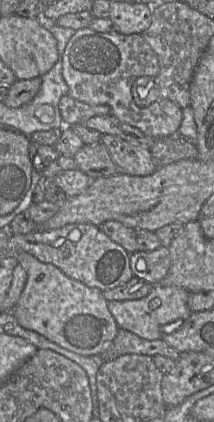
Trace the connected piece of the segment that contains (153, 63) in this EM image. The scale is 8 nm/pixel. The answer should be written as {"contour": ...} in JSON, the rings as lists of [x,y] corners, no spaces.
{"contour":[[[86,27],[75,31],[62,56],[62,76],[69,87],[70,97],[90,105],[108,105],[111,116],[136,127],[147,136],[164,138],[178,134],[182,109],[166,98],[160,98],[147,107],[139,107],[132,95],[136,79],[143,76],[155,78],[158,74],[157,55],[142,34],[101,33]]]}

